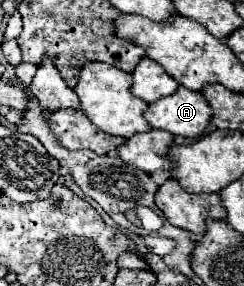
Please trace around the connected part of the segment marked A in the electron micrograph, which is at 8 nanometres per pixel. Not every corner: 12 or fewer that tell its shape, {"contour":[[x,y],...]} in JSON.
{"contour":[[184,86],[148,104],[152,128],[184,138],[200,136],[212,110]]}

